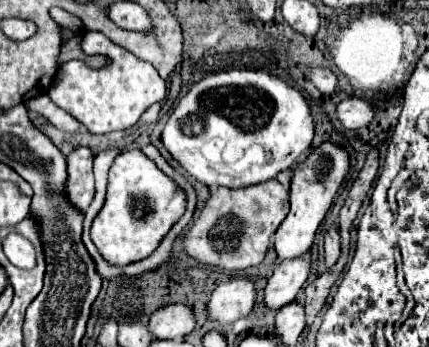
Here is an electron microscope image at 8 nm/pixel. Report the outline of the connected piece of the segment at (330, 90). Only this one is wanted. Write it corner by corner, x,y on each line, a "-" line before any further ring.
308,68
304,78
312,80
322,96
334,96
338,92
338,78
330,68

